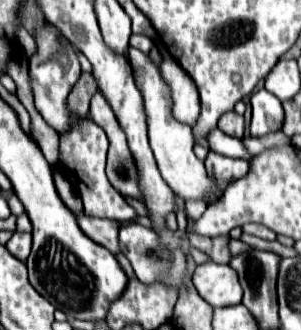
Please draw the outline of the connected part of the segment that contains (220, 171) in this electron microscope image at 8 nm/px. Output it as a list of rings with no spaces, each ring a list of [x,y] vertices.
[[[209,151],[205,159],[207,175],[215,183],[215,187],[223,193],[231,181],[237,181],[249,173],[249,161],[233,159],[215,151]]]

